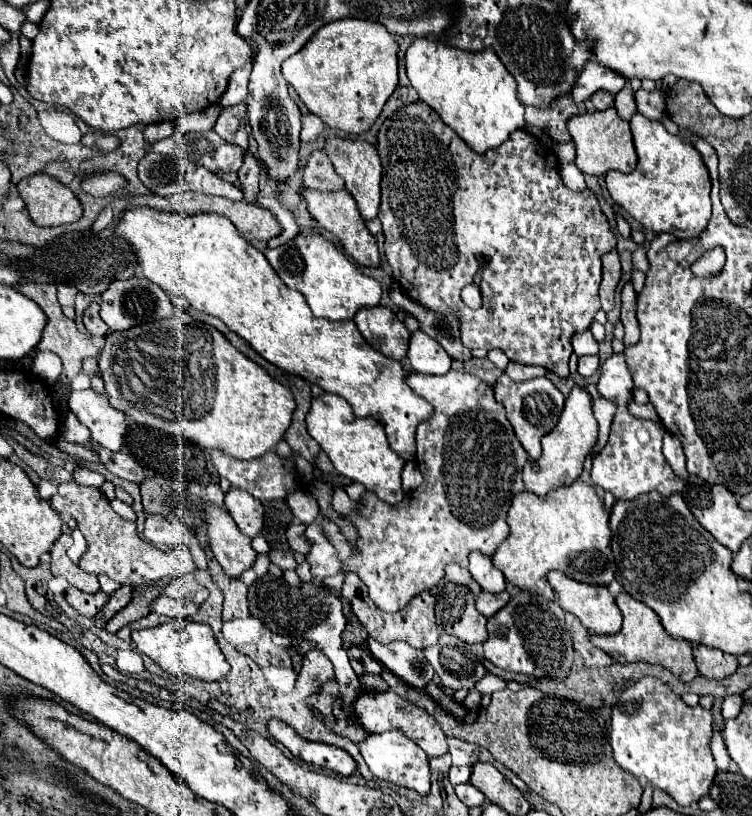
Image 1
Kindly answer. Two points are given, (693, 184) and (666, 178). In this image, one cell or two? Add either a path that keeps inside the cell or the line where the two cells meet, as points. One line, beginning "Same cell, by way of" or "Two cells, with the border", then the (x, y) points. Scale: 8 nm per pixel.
Same cell, by way of (694, 181)

